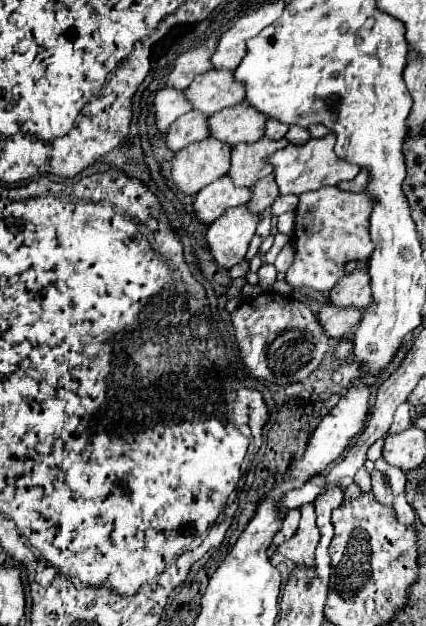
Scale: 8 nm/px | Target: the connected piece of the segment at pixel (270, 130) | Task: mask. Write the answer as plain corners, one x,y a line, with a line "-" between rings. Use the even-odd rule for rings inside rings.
267,119
267,125
265,125
265,137
269,137
269,139
283,139
285,137
285,133
287,133
287,125
281,125
279,121
275,123
275,119

